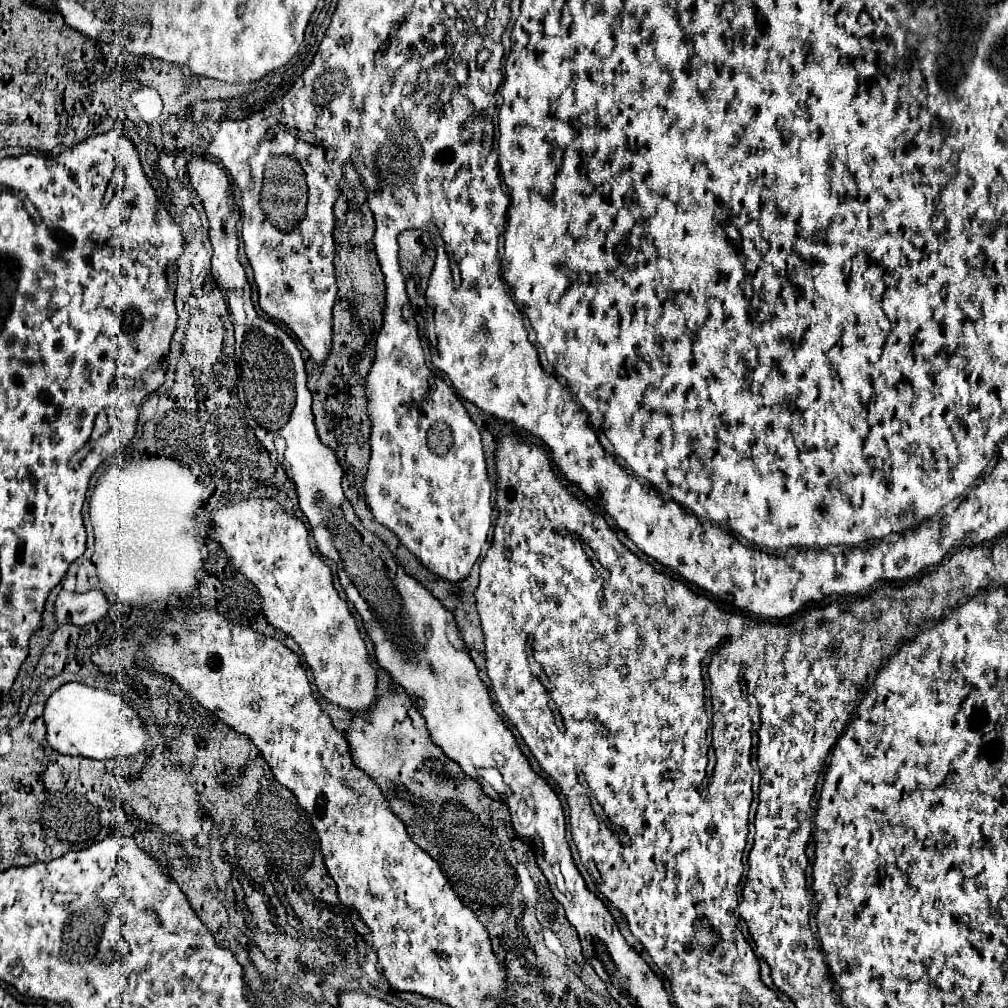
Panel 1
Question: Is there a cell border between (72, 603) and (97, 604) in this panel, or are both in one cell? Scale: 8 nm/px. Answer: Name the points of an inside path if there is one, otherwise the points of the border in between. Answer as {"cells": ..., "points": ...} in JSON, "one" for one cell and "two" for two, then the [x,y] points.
{"cells":"one","points":[[85,601]]}

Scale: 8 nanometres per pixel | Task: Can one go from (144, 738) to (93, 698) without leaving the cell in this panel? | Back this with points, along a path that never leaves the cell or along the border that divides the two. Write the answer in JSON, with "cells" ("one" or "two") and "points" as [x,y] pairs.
{"cells":"one","points":[[114,723]]}

